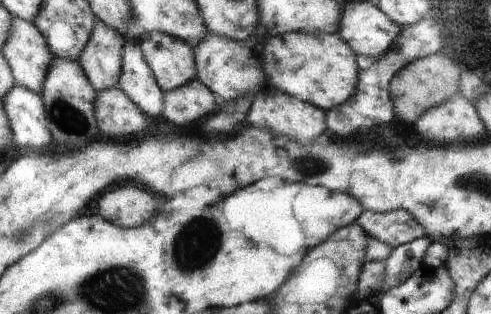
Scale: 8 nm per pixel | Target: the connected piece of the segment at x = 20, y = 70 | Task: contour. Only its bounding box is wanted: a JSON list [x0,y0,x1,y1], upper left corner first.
[2,18,56,93]

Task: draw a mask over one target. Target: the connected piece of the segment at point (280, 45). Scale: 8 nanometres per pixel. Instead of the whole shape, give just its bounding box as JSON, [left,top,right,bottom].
[263,33,359,110]

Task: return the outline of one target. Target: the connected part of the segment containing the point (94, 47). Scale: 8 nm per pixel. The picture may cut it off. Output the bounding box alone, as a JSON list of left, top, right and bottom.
[79,21,127,92]

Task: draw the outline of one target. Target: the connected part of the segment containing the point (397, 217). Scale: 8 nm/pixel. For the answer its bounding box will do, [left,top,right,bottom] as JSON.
[358,210,428,248]

